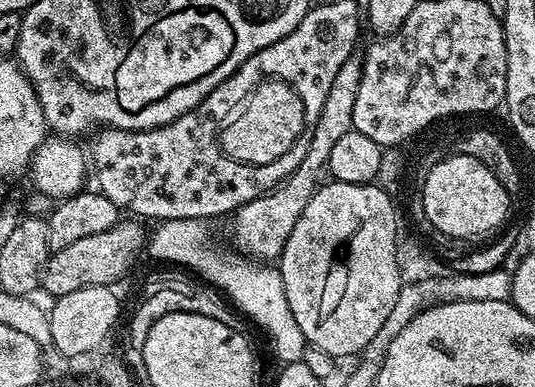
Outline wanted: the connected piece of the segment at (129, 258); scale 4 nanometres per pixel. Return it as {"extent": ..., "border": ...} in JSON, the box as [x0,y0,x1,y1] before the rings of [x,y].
{"extent":[40,221,146,297],"border":[[[118,221],[106,231],[106,233],[93,233],[90,237],[82,237],[78,241],[73,241],[71,245],[66,245],[66,249],[58,249],[51,252],[44,266],[44,272],[40,274],[40,282],[43,290],[48,290],[52,297],[59,297],[66,293],[74,293],[74,289],[83,287],[107,287],[115,284],[115,279],[120,279],[132,267],[132,262],[136,259],[136,254],[146,247],[146,231],[144,235],[145,224],[140,221],[128,221],[124,223]]]}

